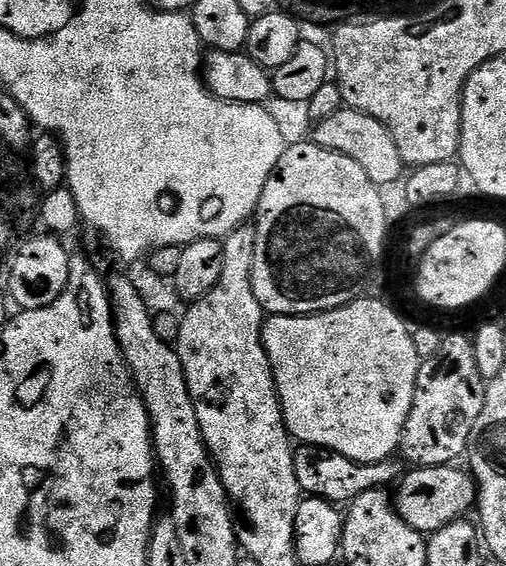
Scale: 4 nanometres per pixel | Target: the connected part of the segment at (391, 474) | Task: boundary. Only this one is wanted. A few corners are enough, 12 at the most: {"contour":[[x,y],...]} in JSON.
{"contour":[[310,445],[294,453],[300,492],[349,505],[405,474],[399,457],[358,463]]}

